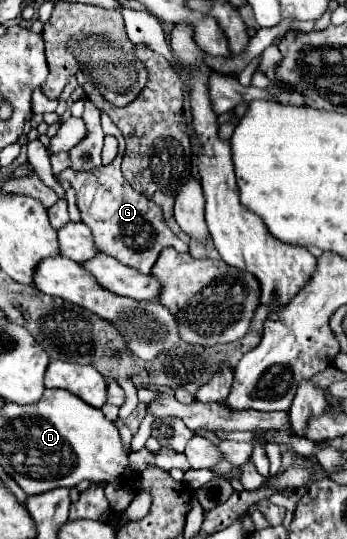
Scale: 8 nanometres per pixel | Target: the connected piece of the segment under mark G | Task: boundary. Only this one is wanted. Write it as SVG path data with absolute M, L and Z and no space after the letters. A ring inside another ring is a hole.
M101 112L103 132L111 134L119 140L119 154L109 166L93 168L89 172L73 172L65 170L63 174L71 174L71 186L77 190L77 208L81 212L81 220L91 228L93 242L99 252L117 258L121 264L141 270L141 274L149 274L153 264L159 258L159 252L167 246L173 246L179 252L187 252L187 244L183 244L165 224L161 208L131 188L131 184L121 174L121 158L123 158L123 134L111 122L111 118Z

